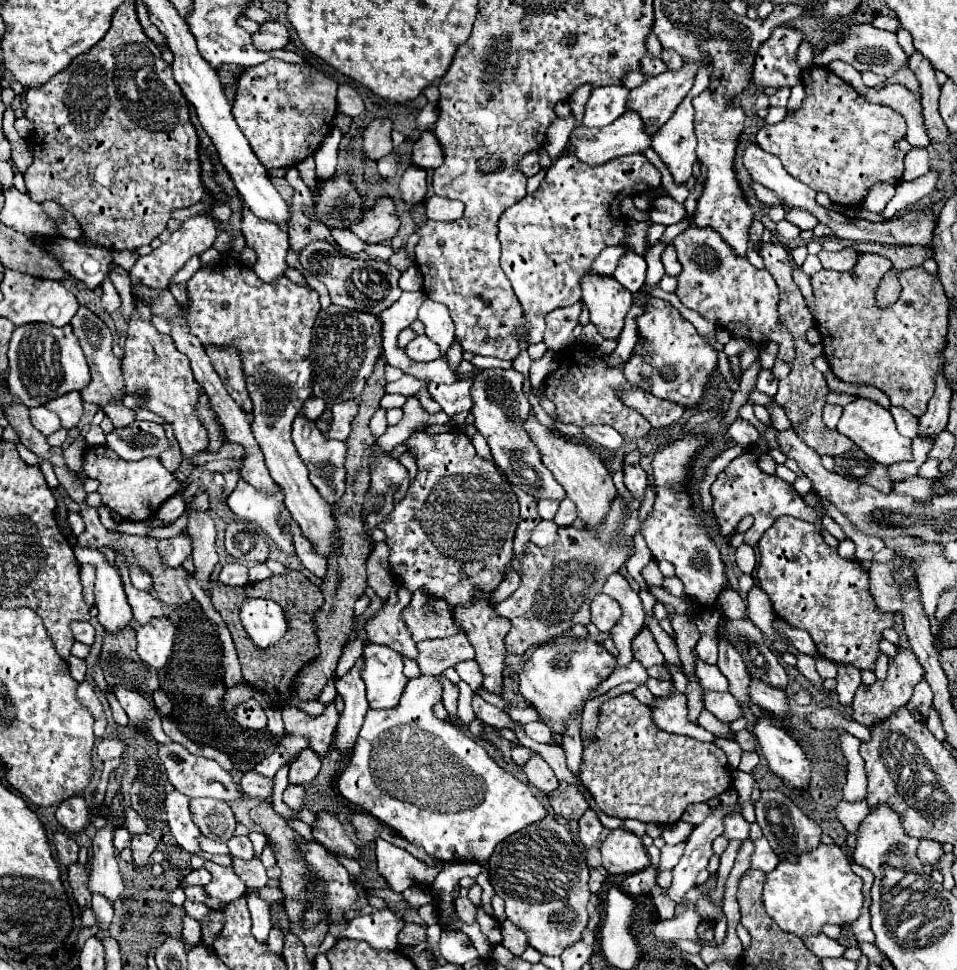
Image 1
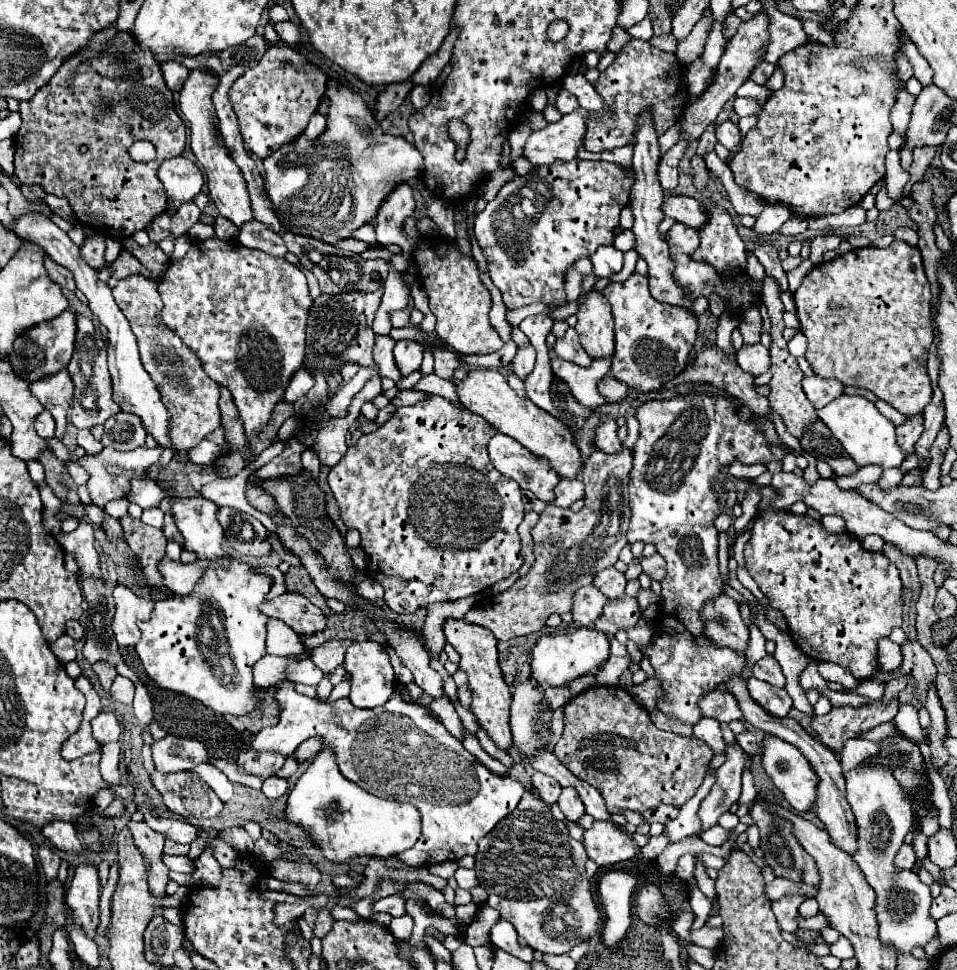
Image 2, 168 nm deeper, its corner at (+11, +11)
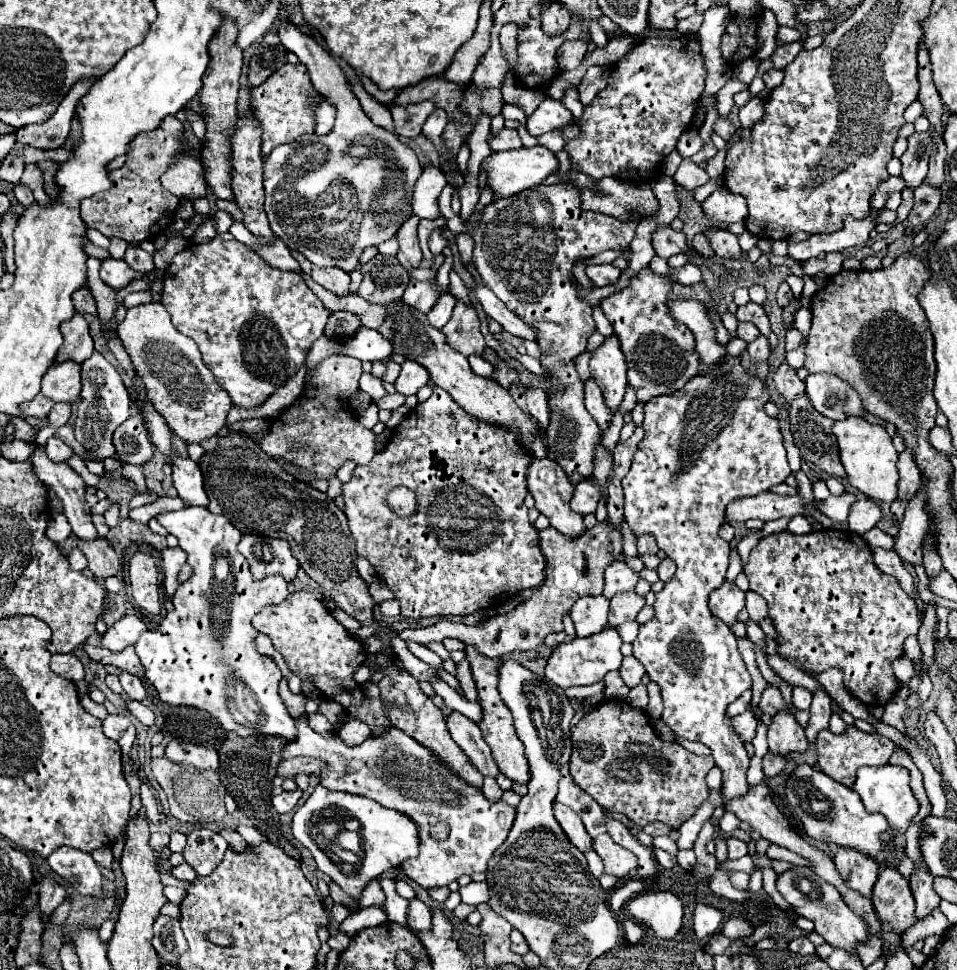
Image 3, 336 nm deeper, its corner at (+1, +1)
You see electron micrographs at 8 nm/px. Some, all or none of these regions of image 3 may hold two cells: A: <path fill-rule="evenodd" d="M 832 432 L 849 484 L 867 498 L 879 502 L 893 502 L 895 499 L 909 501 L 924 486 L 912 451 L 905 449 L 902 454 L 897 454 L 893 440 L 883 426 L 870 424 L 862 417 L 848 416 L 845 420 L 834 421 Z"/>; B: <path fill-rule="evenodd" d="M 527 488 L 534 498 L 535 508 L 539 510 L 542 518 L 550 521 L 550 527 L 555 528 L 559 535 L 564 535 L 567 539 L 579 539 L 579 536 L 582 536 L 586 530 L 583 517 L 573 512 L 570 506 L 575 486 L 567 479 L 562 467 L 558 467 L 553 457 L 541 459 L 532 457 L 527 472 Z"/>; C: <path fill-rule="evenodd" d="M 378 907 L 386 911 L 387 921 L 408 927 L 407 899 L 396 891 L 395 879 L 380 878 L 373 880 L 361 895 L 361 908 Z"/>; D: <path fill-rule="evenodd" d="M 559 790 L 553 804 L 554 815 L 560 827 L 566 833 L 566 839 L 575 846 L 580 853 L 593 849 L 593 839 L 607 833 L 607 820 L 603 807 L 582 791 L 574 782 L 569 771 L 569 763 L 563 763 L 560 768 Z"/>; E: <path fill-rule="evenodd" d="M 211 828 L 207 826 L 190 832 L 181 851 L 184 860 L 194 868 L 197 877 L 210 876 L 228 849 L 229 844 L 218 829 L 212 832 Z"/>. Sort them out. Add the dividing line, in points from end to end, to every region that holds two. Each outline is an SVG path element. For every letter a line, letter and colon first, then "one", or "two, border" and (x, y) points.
A: two, border (899, 455), (895, 465), (898, 475), (896, 483), (897, 498)
B: one
C: two, border (379, 880), (379, 886), (384, 894), (385, 909)
D: two, border (555, 801), (568, 806), (580, 818), (587, 834), (592, 839)
E: one

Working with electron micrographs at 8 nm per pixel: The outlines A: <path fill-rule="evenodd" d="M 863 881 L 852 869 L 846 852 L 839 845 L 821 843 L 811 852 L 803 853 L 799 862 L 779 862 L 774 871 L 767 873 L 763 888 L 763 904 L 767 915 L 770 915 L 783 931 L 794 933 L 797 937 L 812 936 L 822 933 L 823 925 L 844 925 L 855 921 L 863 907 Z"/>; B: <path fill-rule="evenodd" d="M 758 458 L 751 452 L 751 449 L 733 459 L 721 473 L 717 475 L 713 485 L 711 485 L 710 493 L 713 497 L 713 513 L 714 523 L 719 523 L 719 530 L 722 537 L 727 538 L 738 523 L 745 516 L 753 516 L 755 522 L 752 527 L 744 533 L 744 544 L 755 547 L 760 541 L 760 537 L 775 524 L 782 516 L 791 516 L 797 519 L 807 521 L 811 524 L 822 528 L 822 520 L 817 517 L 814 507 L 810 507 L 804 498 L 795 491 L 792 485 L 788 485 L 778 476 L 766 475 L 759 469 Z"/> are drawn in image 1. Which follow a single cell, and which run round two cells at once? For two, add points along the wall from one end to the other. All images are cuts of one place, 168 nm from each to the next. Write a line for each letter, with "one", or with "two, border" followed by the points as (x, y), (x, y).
A: one
B: one

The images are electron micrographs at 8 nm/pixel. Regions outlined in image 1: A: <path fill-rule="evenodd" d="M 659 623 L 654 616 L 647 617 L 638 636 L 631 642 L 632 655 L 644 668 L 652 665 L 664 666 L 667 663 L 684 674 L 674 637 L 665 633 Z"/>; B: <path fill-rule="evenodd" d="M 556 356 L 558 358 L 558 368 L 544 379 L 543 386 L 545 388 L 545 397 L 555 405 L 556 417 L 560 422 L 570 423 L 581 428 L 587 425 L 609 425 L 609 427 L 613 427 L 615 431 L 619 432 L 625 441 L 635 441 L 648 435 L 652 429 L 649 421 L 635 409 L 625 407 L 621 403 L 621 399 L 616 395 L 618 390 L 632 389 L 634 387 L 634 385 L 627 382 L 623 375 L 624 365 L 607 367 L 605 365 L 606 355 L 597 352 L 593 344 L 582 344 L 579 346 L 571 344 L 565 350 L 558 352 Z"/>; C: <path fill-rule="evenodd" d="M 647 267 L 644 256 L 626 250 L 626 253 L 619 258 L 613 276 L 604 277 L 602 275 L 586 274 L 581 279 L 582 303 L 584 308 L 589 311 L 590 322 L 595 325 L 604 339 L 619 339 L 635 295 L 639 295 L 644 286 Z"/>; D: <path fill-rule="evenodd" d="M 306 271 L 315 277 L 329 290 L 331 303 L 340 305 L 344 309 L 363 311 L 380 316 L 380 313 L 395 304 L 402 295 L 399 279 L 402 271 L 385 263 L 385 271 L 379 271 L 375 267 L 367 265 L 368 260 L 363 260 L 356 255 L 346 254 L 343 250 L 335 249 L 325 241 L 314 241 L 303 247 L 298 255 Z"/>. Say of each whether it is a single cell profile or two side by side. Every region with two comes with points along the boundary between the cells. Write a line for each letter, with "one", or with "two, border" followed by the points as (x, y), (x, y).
A: two, border (644, 626), (652, 634), (666, 662)
B: one
C: two, border (613, 276), (624, 288), (634, 295)
D: one

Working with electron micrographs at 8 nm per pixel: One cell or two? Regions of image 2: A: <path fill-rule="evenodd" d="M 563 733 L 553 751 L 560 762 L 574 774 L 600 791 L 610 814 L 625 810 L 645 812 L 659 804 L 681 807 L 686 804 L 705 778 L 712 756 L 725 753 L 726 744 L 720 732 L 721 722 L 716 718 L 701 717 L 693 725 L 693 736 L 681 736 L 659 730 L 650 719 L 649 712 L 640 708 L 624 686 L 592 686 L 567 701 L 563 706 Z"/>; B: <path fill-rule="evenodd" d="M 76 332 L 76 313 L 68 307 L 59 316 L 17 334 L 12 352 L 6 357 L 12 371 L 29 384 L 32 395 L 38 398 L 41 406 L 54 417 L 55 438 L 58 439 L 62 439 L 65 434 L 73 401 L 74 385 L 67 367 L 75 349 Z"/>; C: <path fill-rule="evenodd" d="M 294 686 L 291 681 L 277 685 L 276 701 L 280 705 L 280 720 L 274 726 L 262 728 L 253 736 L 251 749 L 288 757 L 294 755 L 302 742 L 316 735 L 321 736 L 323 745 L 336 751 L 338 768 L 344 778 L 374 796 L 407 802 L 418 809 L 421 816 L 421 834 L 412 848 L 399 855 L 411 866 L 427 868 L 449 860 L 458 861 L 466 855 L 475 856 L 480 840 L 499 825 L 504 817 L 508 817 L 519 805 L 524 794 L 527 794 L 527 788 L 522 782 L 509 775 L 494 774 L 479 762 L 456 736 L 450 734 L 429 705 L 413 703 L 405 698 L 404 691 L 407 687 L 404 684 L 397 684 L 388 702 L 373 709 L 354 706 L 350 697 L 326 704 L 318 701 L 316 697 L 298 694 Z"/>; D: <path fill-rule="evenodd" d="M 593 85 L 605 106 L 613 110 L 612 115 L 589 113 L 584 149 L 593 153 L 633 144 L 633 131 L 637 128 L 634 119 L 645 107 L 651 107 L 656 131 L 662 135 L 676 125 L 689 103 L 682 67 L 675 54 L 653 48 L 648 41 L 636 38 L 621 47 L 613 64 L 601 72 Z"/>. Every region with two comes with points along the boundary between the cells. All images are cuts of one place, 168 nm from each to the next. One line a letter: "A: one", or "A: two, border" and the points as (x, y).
A: two, border (693, 736), (695, 735), (701, 739), (713, 755)
B: two, border (66, 369), (59, 369), (50, 376), (41, 377), (29, 384)
C: one
D: one

